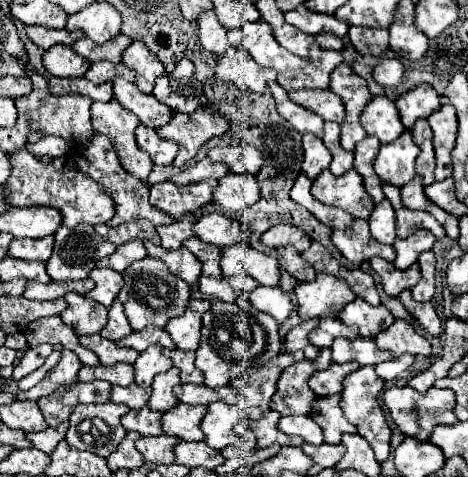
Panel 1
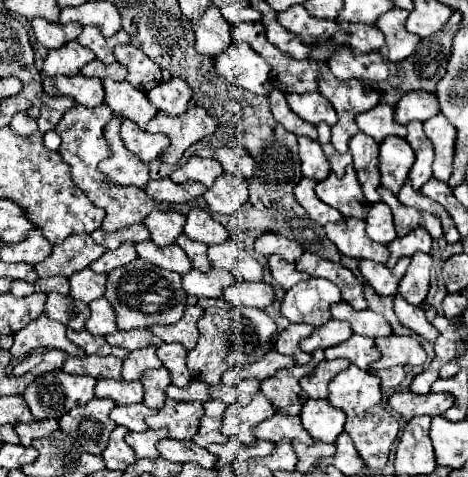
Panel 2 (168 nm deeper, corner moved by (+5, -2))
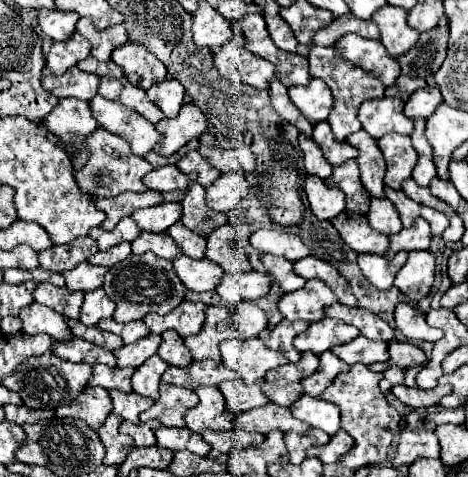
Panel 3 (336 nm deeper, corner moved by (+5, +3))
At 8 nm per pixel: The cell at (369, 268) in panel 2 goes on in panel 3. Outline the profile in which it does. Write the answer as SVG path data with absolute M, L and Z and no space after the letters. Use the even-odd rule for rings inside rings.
M397 252L393 260L385 260L379 254L359 254L359 268L373 286L377 286L379 290L387 290L393 286L393 278L405 264L405 260L407 252Z

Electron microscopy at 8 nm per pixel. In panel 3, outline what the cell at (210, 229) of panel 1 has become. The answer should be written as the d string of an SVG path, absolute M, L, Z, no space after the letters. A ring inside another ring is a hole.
M199 182L189 184L181 206L183 206L181 222L189 230L193 230L193 232L197 232L201 236L211 234L211 230L215 230L215 228L219 228L219 226L223 226L227 222L225 214L213 212L211 208L207 208L207 204L205 204L205 188L199 186Z

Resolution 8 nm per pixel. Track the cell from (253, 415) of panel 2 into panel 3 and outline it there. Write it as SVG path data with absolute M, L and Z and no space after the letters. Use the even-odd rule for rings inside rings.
M235 378L229 382L219 382L219 390L223 392L223 396L227 400L227 408L235 414L247 412L257 406L265 406L269 402L265 398L265 394L261 392L261 384L247 386L241 378Z

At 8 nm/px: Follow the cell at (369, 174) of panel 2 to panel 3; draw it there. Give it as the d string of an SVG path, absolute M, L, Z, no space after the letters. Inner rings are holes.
M365 130L347 136L347 142L359 150L357 162L361 170L361 182L373 198L385 198L383 194L383 176L385 176L385 158L377 146L377 140L371 138Z

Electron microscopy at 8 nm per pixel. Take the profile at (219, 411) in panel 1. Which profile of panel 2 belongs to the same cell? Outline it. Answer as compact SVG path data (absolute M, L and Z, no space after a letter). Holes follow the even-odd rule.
M207 401L203 403L205 415L201 419L201 427L195 435L195 443L199 447L207 447L209 443L227 443L227 437L221 435L221 421L225 413L225 403L219 401Z

